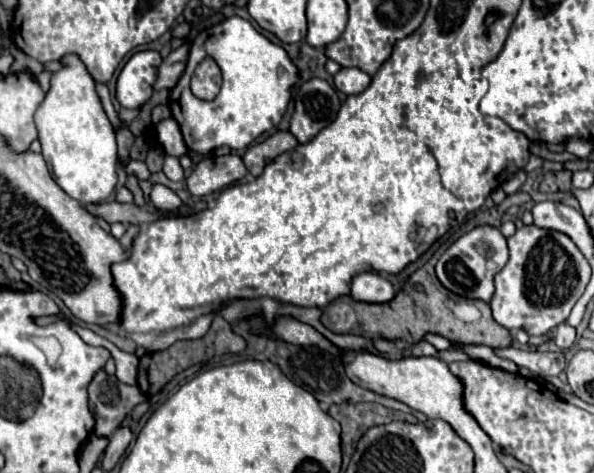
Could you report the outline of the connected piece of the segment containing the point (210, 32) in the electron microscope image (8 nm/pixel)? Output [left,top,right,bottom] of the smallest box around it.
[169,17,297,153]

